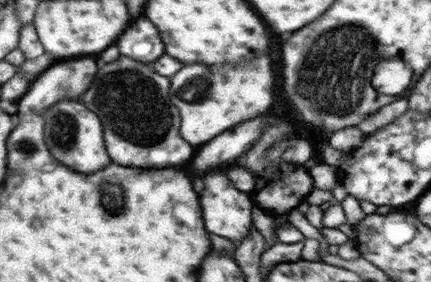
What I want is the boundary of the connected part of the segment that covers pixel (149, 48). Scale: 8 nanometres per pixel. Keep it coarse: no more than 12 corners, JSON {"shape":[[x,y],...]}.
{"shape":[[136,19],[118,39],[124,56],[144,63],[164,55],[160,31]]}

